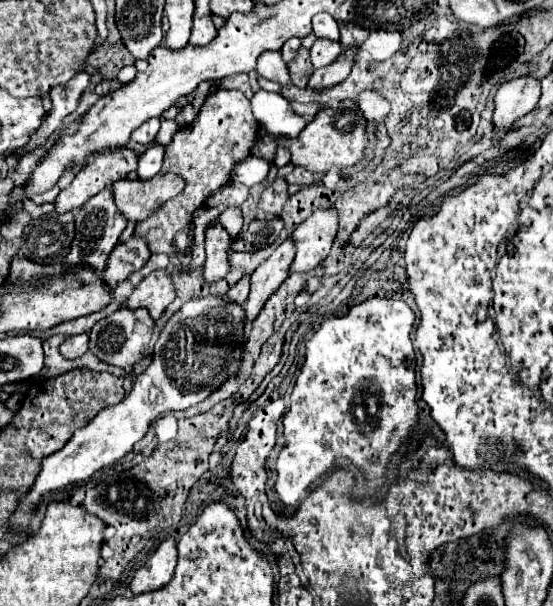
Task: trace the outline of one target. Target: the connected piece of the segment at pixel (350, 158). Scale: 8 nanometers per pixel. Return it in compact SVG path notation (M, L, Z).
M340 100L322 108L316 118L300 132L296 140L284 142L284 146L292 152L292 164L302 166L314 174L326 174L332 166L340 170L348 170L362 162L366 152L366 118L354 100Z

